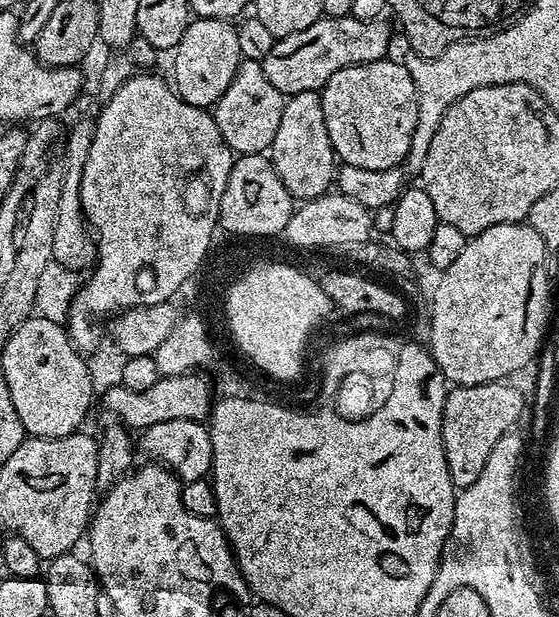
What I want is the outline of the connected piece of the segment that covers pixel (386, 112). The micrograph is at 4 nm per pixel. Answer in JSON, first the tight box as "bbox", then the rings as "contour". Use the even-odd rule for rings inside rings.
{"bbox":[320,59,417,171],"contour":[[[386,59],[343,67],[327,79],[320,95],[331,147],[344,164],[380,171],[404,162],[417,122],[417,88],[404,63]]]}

